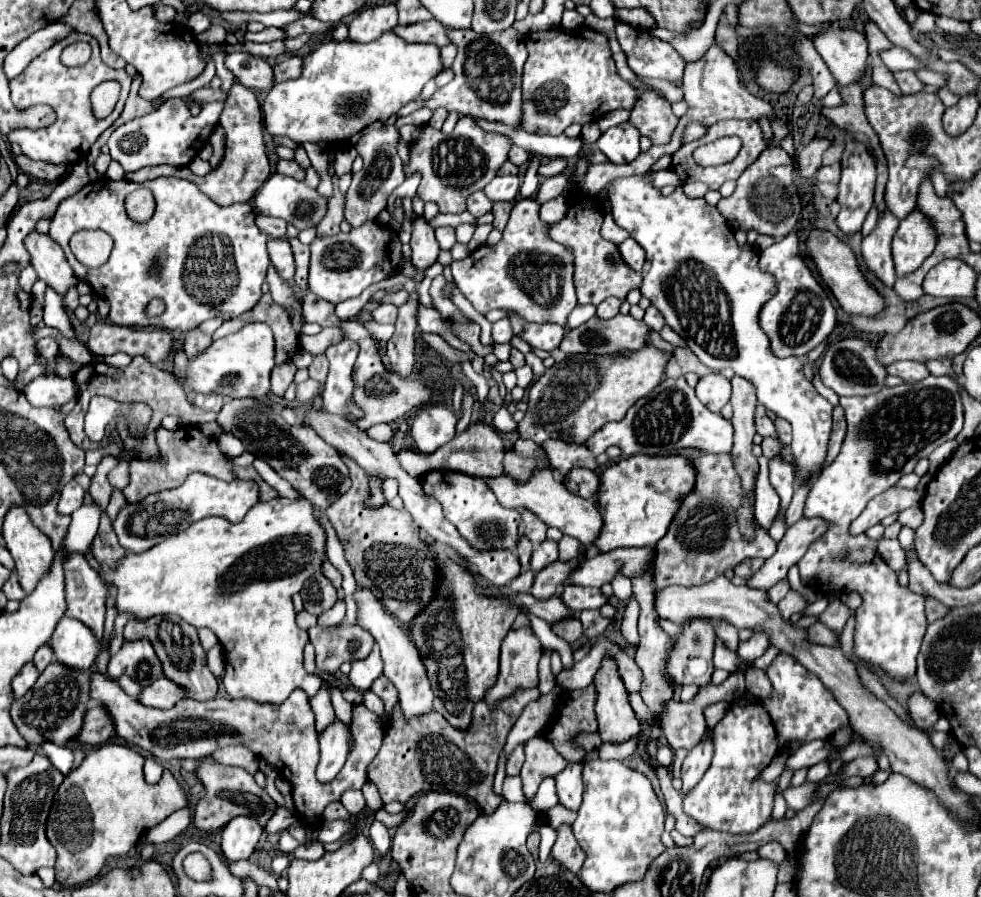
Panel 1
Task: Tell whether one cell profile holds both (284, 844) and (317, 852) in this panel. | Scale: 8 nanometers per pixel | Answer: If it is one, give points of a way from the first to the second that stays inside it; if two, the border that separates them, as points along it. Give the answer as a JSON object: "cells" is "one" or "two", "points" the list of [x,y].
{"cells":"two","points":[[293,857],[294,852],[299,847],[310,846],[314,842],[318,841]]}

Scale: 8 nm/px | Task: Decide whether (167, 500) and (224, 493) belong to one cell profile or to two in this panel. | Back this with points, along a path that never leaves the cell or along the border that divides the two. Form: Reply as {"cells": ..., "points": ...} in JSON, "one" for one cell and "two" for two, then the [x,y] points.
{"cells":"one","points":[[189,493]]}

